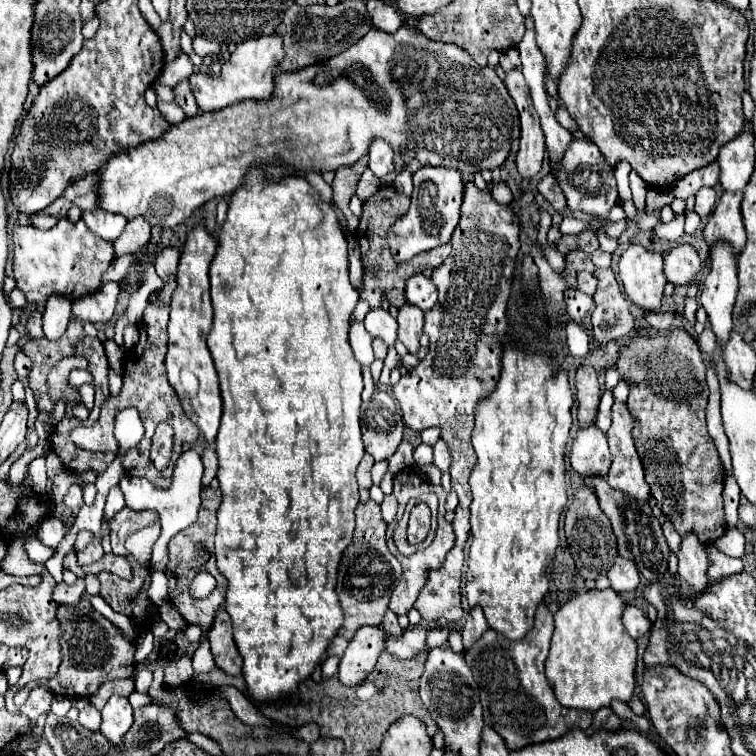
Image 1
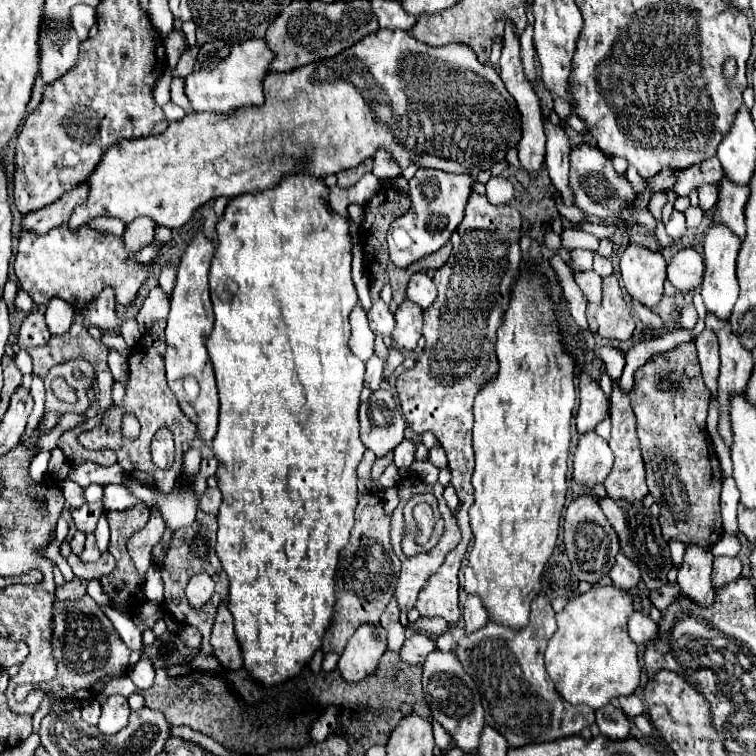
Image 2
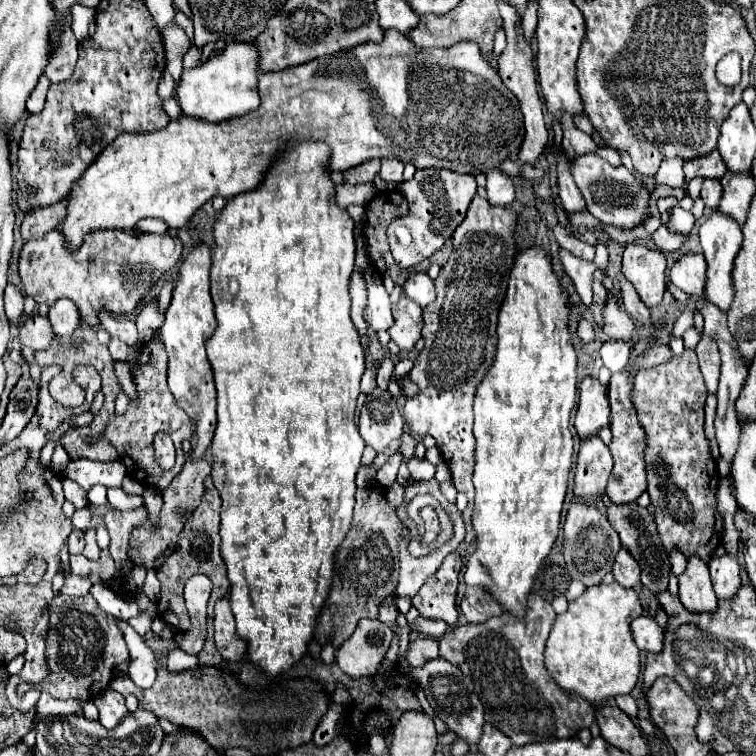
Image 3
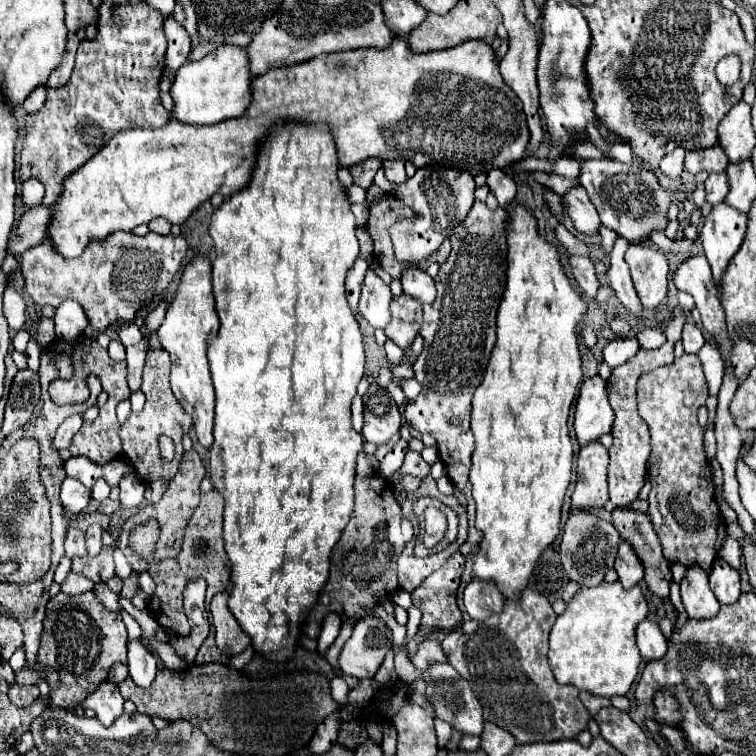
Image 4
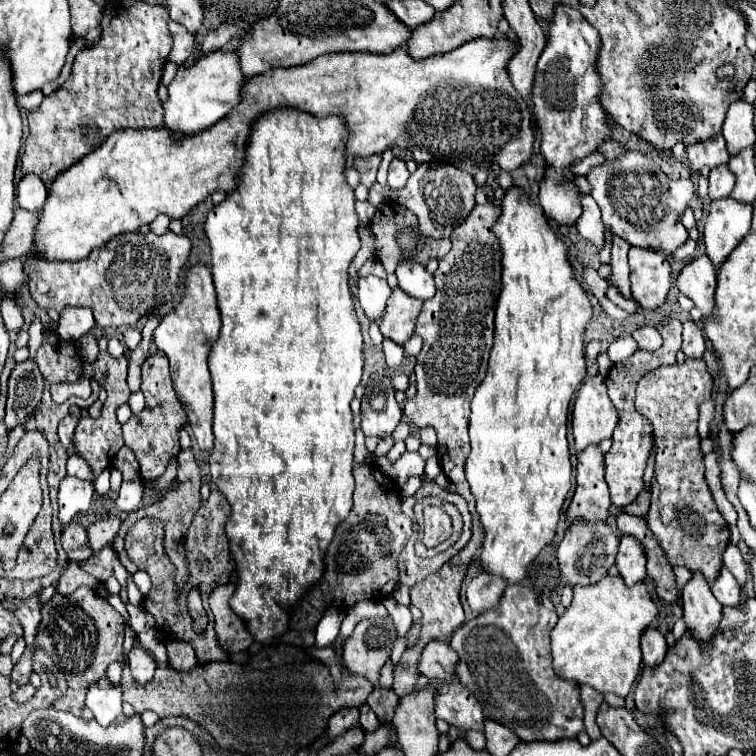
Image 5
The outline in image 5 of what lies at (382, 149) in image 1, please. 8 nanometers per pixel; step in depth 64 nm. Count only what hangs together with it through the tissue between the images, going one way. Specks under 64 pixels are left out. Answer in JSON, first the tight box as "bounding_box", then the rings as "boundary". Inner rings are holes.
{"bounding_box":[388,158,408,188],"boundary":[[[394,158],[392,162],[390,162],[390,170],[388,170],[388,186],[390,188],[402,188],[404,184],[406,184],[406,180],[408,180],[408,170],[406,170],[406,164],[404,164],[404,160],[398,160],[398,158]]]}

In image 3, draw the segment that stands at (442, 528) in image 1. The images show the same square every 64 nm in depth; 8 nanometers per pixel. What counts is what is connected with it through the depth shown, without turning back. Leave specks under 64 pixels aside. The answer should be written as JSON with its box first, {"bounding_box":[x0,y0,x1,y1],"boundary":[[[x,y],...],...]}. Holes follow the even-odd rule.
{"bounding_box":[396,480,466,598],"boundary":[[[430,480],[430,482],[420,482],[420,484],[428,484],[428,494],[436,496],[438,502],[442,504],[442,508],[448,512],[448,516],[452,520],[452,526],[454,526],[454,534],[452,534],[452,538],[446,544],[442,544],[440,550],[434,550],[428,556],[420,556],[420,558],[410,556],[408,550],[406,550],[404,540],[400,540],[400,544],[398,544],[399,578],[396,596],[404,596],[404,598],[414,598],[418,594],[420,586],[442,566],[444,558],[450,552],[454,552],[458,548],[458,544],[464,540],[464,536],[466,536],[464,522],[462,522],[462,516],[460,516],[458,508],[454,504],[450,504],[442,496],[442,492],[438,490],[438,482],[436,480]]]}

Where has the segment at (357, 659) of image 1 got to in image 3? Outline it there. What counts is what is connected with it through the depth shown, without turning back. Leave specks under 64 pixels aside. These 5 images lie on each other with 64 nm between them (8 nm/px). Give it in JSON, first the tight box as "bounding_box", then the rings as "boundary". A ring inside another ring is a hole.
{"bounding_box":[336,620,392,678],"boundary":[[[360,620],[354,634],[336,650],[336,664],[350,678],[374,676],[392,640],[392,630],[380,620]]]}

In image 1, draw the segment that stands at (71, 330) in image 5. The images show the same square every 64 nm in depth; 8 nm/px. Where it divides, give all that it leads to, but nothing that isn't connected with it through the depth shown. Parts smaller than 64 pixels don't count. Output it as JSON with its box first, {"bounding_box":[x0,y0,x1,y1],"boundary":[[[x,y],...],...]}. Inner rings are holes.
{"bounding_box":[42,296,72,340],"boundary":[[[50,296],[42,312],[42,330],[48,340],[58,340],[66,332],[72,316],[72,302],[66,296]]]}

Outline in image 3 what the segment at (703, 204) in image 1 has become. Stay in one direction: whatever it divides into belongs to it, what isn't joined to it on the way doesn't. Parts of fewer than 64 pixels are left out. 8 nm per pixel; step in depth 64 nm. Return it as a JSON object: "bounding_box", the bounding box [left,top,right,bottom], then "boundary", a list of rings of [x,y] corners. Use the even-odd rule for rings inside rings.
{"bounding_box":[700,180,720,210],"boundary":[[[704,180],[700,196],[702,196],[704,204],[714,210],[716,204],[720,202],[720,182],[718,180]]]}

